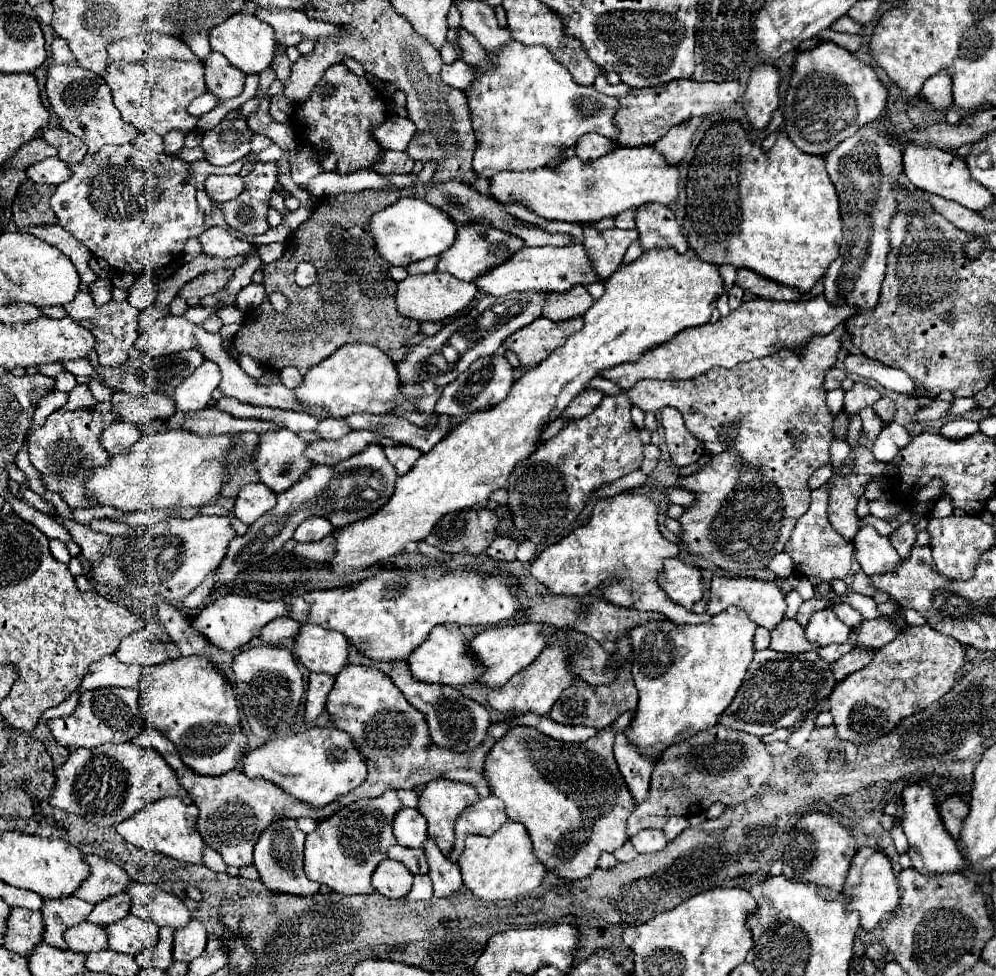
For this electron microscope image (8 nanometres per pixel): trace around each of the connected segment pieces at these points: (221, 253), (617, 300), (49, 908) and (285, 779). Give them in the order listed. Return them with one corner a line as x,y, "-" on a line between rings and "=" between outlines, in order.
210,227
206,229
200,237
202,249
208,255
214,257
236,257
236,255
248,255
250,253
250,243
244,243
240,237
232,235
224,227
=
652,249
648,253
644,251
640,259
630,265
622,265
612,277
608,277
604,281
604,289
606,291
600,301
594,301
594,305
584,313
584,327
570,335
566,343
556,347
542,363
514,381
504,401
490,407
488,411
470,413
468,419
452,429
432,451
424,453
406,475
396,479
396,491
392,499
388,505
384,505
384,509
380,509
380,513
376,513
376,517
368,517
368,521
356,521
356,525
346,525
342,531
334,533
336,557
330,561
330,567
336,573
352,573
352,569
384,563
388,557
404,551
406,543
422,541
444,515
484,505
494,491
508,485
514,467
536,451
544,427
558,419
570,401
588,389
594,377
620,363
638,361
646,351
668,343
678,331
686,327
708,323
716,307
716,299
724,291
718,267
696,257
692,249
688,249
684,255
676,253
674,249
=
74,895
64,899
44,899
42,905
42,921
44,921
44,941
58,949
68,949
62,939
62,933
82,923
92,911
92,903
86,903
=
312,727
290,737
268,739
264,745
244,755
242,769
248,777
264,777
314,809
356,789
368,775
366,761
354,747
352,737
334,727

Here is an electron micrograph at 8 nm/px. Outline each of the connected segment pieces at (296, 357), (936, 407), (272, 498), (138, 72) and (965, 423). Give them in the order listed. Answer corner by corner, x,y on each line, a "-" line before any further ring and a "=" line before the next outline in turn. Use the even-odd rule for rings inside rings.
368,189
322,197
308,221
292,235
284,255
264,265
266,293
282,291
290,303
288,311
276,313
266,297
246,315
244,327
234,337
234,347
266,367
280,371
294,365
302,375
346,343
370,343
384,353
406,347
406,341
420,331
420,321
396,311
398,283
388,275
390,265
376,251
370,233
370,217
398,201
400,195
402,189
-
302,261
312,263
318,271
318,281
310,287
298,287
294,281
294,269
=
934,399
932,405
928,405
928,407
924,407
916,413
916,419
918,421
922,421
922,419
942,419
950,411
950,407
952,407
952,403
944,403
940,399
=
252,483
252,485
246,485
238,493
236,505
234,505
234,515
242,523
250,525
260,515
270,511
274,505
276,505
276,493
270,487
266,487
264,483
=
114,61
102,77
112,89
114,105
122,113
122,119
138,131
156,131
158,135
166,135
170,129
182,129
188,133
196,127
196,119
186,113
186,107
194,97
206,93
204,67
200,61
150,61
144,65
=
952,419
952,421
944,423
940,429
940,433
944,437
968,437
968,433
976,433
976,431
980,431
978,423
968,421
968,419

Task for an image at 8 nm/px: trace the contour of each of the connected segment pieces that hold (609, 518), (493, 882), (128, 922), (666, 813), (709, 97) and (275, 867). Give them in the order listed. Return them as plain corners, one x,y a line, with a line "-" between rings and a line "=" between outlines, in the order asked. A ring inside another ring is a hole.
622,491
618,495
600,499
594,509
592,509
592,517
586,525
574,529
568,537
564,537
560,543
550,545
548,549
544,549
538,559
532,563
536,565
536,579
540,583
544,583
552,593
556,595
576,595
582,597
586,593
590,593
594,587
598,587
604,579
610,577
618,577
620,583
616,587
606,589
606,599
612,601
614,605
620,607
632,607
638,611
660,611
662,615
666,615
670,621
674,623
708,623
712,617
708,613
694,613
694,611
686,611
684,607
670,603
664,597
664,591
658,587
658,573
662,571
662,561
666,557
676,557
680,547
672,541
668,541
660,529
658,529
658,505
652,501
650,495
644,493
634,493
634,491
=
506,821
498,829
498,833
490,837
468,835
458,865
462,871
464,885
484,901
514,899
518,895
526,895
534,891
548,873
548,869
538,861
532,851
532,839
528,835
528,829
518,821
=
128,915
106,927
108,947
118,953
138,955
140,949
150,949
158,939
158,925
154,921
144,921
140,917
=
714,725
690,739
670,745
658,759
646,799
634,809
628,819
628,837
640,829
662,829
672,815
700,815
714,801
738,805
748,801
768,779
772,771
772,755
760,737
724,729
=
694,79
684,81
672,81
668,85
660,87
648,87
648,89
634,89
630,95
620,97
624,101
624,109
620,109
620,137
616,139
622,147
642,147
656,143
670,127
680,125
680,121
688,121
692,117
700,117
712,111
722,111
738,97
738,81
724,81
724,83
700,83
=
276,819
258,839
254,847
254,865
260,873
262,883
270,891
282,891
292,895
314,895
320,889
320,883
310,881
302,869
302,851
306,835
296,827
296,819

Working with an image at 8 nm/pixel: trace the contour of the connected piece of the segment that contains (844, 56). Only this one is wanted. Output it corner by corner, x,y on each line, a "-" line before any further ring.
820,41
818,47
798,53
794,73
784,99
784,131
792,143
810,155
826,155
840,141
848,139
868,121
880,117
886,109
888,93
878,81
874,69
850,55
832,41

